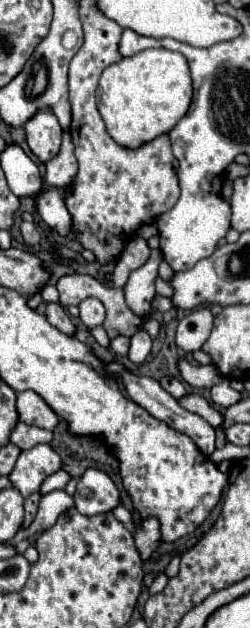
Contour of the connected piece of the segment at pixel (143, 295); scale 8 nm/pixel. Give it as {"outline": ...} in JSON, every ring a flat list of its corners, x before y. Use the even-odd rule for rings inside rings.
{"outline":[[154,249,150,259,146,261,146,265,142,265,140,269,130,273,130,279,128,279,126,287,124,287,128,307,140,317,146,317,150,313,152,299,156,295,154,281,158,277,158,265,160,265,162,259,164,259,162,251]]}

